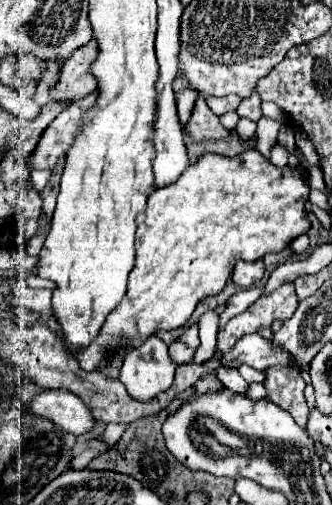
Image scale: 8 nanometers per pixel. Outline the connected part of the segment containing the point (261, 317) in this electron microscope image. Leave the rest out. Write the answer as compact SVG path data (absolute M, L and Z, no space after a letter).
M292 282L282 284L268 296L262 296L252 306L248 306L242 314L234 316L224 330L218 332L218 348L226 354L234 348L234 344L244 336L258 332L258 328L270 328L272 320L284 320L294 314L298 306L298 296Z

